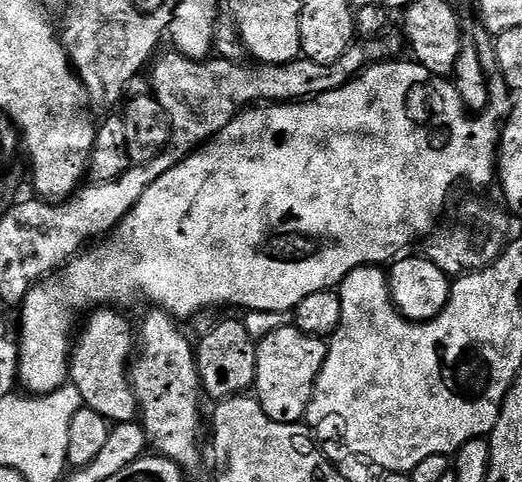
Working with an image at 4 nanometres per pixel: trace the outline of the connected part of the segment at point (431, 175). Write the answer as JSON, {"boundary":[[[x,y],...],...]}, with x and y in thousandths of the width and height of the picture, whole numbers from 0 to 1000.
{"boundary":[[[747,120],[738,129],[711,131],[651,187],[636,187],[636,195],[621,195],[598,207],[561,216],[481,220],[458,232],[456,243],[427,274],[420,274],[400,299],[389,299],[379,313],[347,332],[330,353],[322,353],[322,361],[299,369],[299,378],[291,378],[291,386],[276,394],[276,411],[261,419],[257,434],[234,454],[234,463],[226,467],[216,488],[182,504],[170,519],[140,533],[125,550],[126,575],[121,577],[119,589],[126,598],[102,598],[96,585],[80,585],[57,604],[54,629],[40,641],[44,643],[42,699],[33,699],[31,705],[34,784],[40,803],[50,803],[44,807],[52,815],[79,817],[105,813],[128,795],[134,778],[136,716],[146,697],[142,670],[149,664],[149,639],[161,637],[163,631],[218,635],[224,633],[224,622],[249,622],[266,606],[276,620],[295,629],[289,633],[297,641],[320,647],[324,656],[349,668],[362,666],[381,647],[420,643],[418,639],[429,637],[431,631],[464,639],[462,643],[471,647],[490,643],[561,647],[575,627],[582,627],[582,618],[590,618],[590,610],[646,600],[655,579],[684,556],[745,550],[757,533],[784,517],[778,512],[791,498],[807,500],[822,490],[833,473],[841,471],[849,454],[847,438],[862,415],[862,396],[875,382],[902,382],[908,390],[923,390],[939,380],[944,384],[954,338],[958,249],[935,241],[937,237],[902,237],[891,212],[883,207],[870,170],[852,158],[828,154],[808,133],[780,124]]]}

